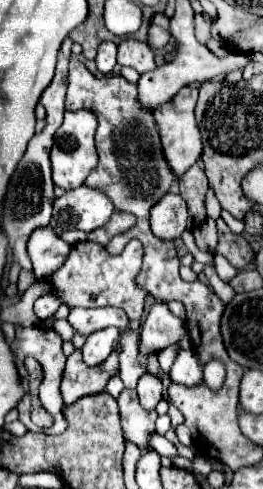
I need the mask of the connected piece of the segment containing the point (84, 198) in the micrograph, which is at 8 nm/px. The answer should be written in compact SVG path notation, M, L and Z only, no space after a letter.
M80 186L54 200L54 220L64 228L92 232L114 214L112 200L96 188Z

